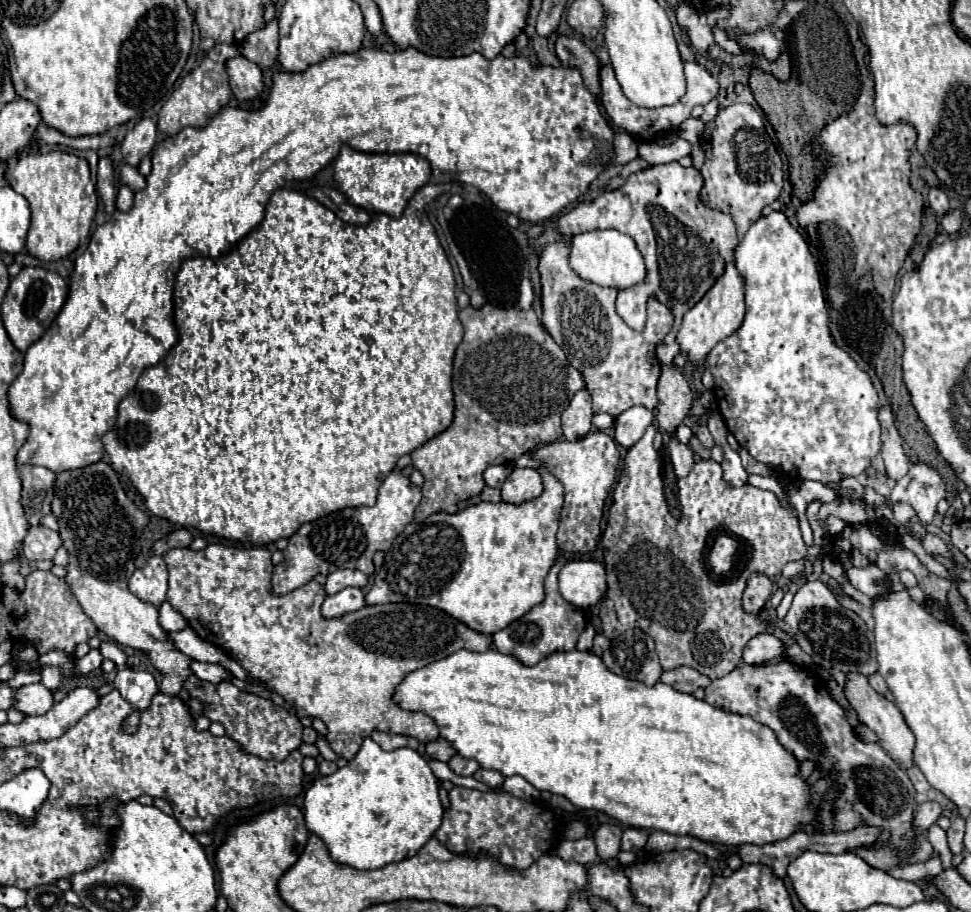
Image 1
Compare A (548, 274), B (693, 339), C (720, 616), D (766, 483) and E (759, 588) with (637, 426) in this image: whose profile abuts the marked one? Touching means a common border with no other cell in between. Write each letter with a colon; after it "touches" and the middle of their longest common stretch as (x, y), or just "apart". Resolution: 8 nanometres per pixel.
A: touches (633, 406)
B: apart
C: touches (639, 438)
D: apart
E: apart

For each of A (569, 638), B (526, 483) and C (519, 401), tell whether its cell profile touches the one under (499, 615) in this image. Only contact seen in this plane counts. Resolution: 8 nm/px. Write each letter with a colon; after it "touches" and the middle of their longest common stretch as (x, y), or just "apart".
A: touches (534, 605)
B: touches (524, 501)
C: touches (434, 513)

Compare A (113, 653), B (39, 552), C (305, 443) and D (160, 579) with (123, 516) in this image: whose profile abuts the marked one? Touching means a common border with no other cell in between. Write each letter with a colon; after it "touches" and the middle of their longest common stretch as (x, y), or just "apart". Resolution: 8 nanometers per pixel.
A: touches (113, 640)
B: touches (60, 538)
C: touches (114, 469)
D: touches (136, 595)

